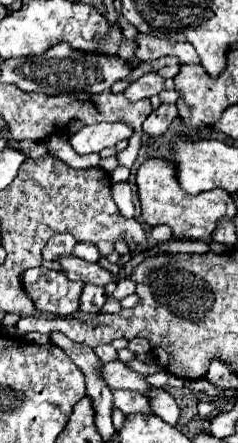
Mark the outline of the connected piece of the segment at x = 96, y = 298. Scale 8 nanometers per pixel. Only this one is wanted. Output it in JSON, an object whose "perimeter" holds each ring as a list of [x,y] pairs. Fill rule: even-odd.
{"perimeter":[[[85,285],[83,293],[81,293],[81,299],[79,299],[79,311],[83,311],[83,313],[99,313],[101,307],[105,305],[105,301],[107,301],[107,295],[105,295],[103,287]]]}

